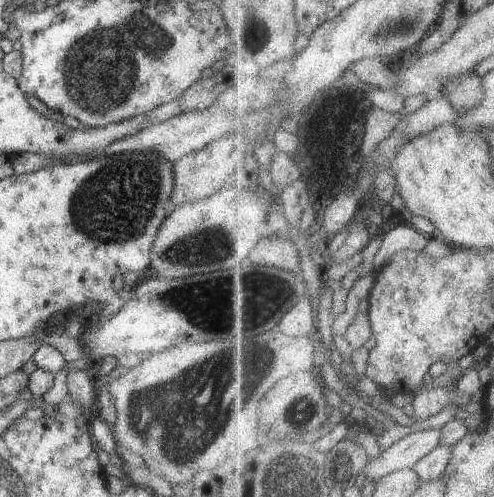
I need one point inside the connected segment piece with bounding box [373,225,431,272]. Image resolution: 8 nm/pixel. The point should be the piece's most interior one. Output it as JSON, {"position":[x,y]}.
{"position":[405,237]}

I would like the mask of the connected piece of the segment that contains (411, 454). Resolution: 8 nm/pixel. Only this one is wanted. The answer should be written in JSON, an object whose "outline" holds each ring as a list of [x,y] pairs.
{"outline":[[[438,429],[412,433],[383,451],[364,468],[362,479],[379,481],[402,469],[414,468],[422,458],[441,445],[442,432]]]}

